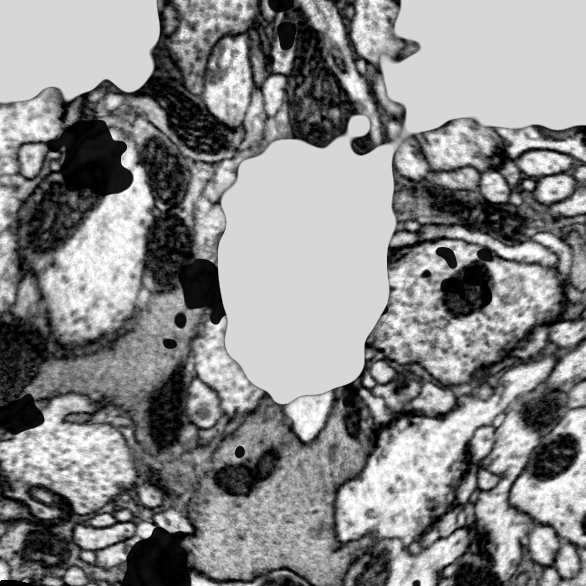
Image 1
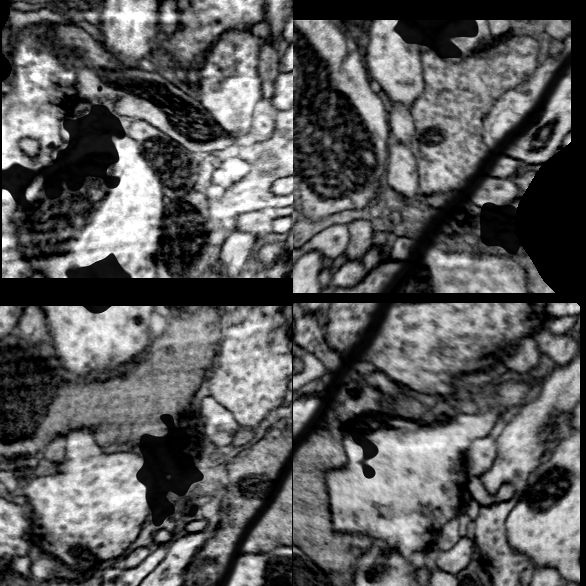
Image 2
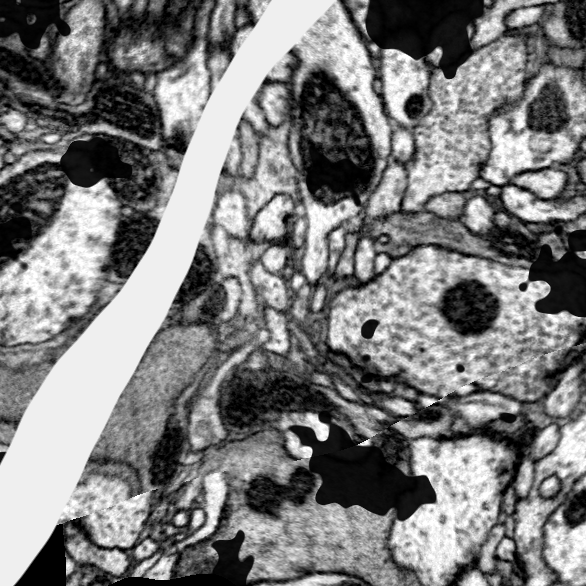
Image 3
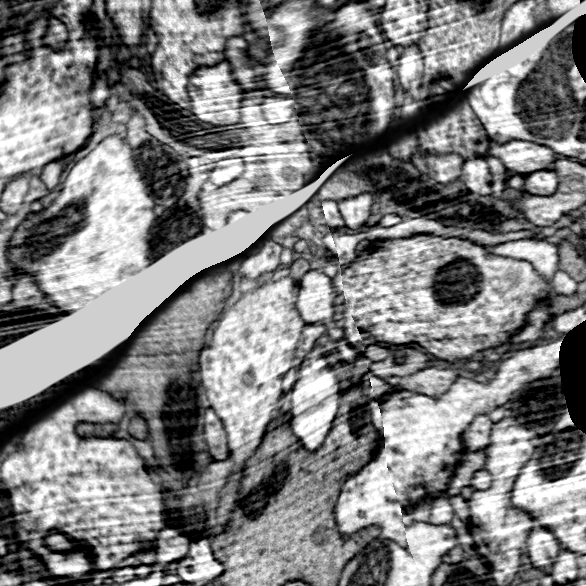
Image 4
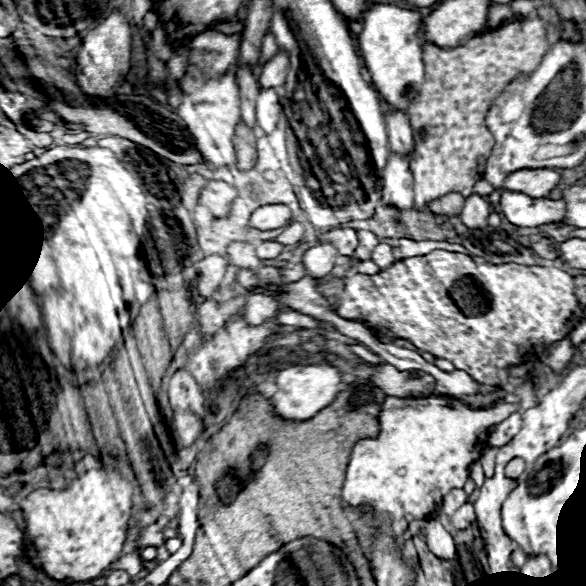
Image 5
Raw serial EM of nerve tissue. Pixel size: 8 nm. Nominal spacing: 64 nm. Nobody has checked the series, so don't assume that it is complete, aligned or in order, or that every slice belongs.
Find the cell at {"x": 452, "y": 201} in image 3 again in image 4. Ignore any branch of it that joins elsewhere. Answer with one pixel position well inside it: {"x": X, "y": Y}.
{"x": 447, "y": 169}

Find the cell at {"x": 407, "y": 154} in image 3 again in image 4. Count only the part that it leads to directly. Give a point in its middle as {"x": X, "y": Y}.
{"x": 411, "y": 66}

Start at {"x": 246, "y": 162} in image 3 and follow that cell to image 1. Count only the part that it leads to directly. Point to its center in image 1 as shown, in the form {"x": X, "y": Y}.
{"x": 254, "y": 121}

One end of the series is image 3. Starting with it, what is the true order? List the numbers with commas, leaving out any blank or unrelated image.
3, 5, 2, 1, 4

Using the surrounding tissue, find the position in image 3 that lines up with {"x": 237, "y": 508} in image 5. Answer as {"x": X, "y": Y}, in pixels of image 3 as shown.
{"x": 277, "y": 507}

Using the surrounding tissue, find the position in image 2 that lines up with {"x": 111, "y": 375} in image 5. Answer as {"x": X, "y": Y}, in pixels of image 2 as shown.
{"x": 121, "y": 391}

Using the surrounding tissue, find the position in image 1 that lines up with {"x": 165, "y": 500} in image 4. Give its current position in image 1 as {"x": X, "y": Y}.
{"x": 146, "y": 460}

